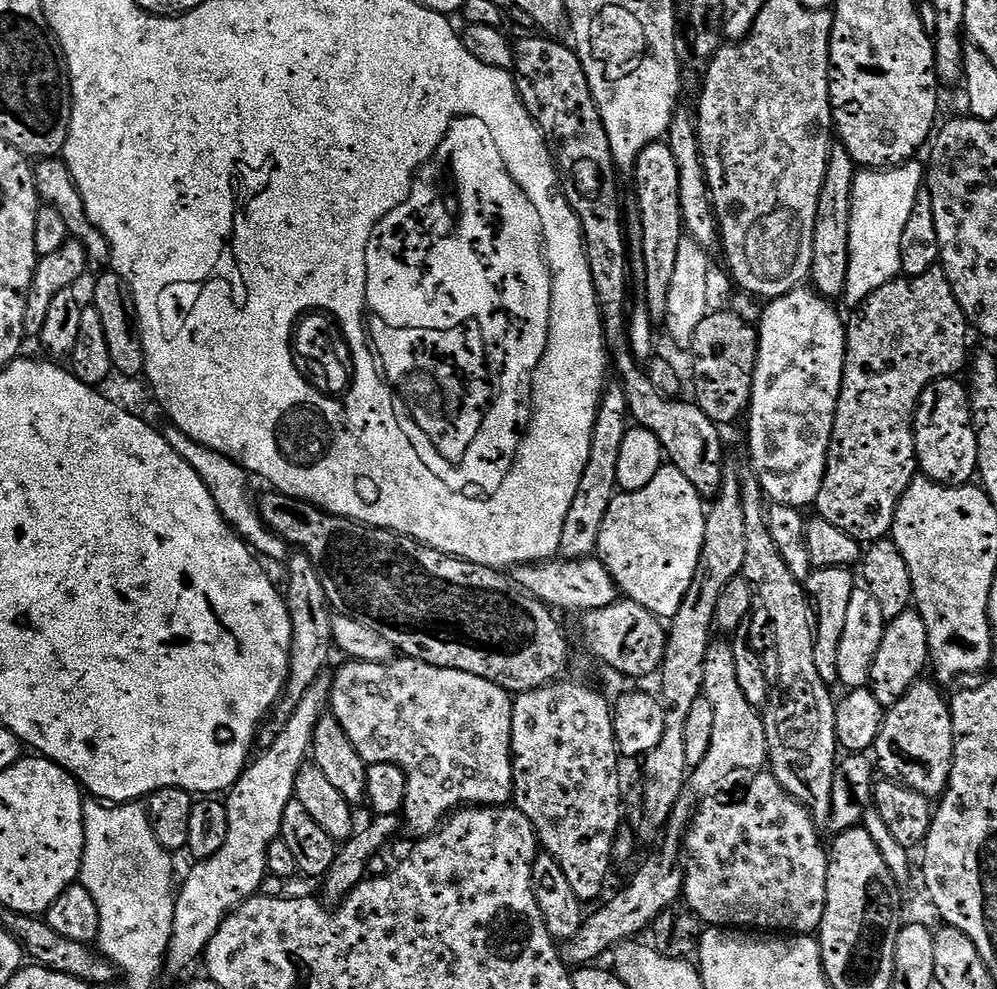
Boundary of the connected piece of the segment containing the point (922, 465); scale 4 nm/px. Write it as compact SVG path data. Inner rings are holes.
M945 378L936 380L920 396L920 402L916 405L916 419L914 431L916 433L916 459L918 468L927 479L936 484L947 484L949 486L964 486L968 480L977 475L978 472L978 438L977 427L972 422L972 401L968 398L968 389L959 379Z

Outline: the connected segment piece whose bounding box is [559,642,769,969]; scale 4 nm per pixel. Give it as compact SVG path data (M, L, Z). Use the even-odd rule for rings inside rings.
M713 642L708 647L703 699L708 700L710 706L714 706L714 738L710 738L710 750L706 750L706 758L702 758L702 762L691 769L682 794L670 814L667 826L664 827L656 857L646 861L637 870L632 885L625 892L618 893L613 900L605 899L599 905L601 908L580 925L578 934L574 934L572 940L563 941L559 945L560 956L573 969L595 965L599 956L607 957L617 944L639 937L639 932L641 935L652 920L662 914L662 910L673 907L681 899L685 874L685 869L680 868L679 864L680 856L682 860L682 841L700 801L711 797L715 793L712 791L735 768L760 770L769 763L764 718L754 706L750 706L750 702L746 702L746 694L742 694L742 686L738 686L731 643Z

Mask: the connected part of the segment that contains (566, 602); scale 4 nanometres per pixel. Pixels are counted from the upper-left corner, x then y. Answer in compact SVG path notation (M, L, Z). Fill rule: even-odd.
M553 558L534 564L521 564L510 572L511 579L516 585L535 600L541 600L553 610L559 608L601 608L616 603L618 596L611 587L604 588L604 580L609 579L608 572L604 569L604 563L599 558L587 558L582 560L563 560Z

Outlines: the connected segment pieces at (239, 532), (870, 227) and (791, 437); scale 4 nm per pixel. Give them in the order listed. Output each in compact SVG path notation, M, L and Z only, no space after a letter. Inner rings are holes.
M170 424L167 427L163 429L167 442L182 458L185 458L186 462L190 463L190 466L194 467L195 473L202 478L202 482L205 482L207 489L210 490L219 512L234 529L236 535L263 559L268 558L280 562L280 564L285 563L290 555L290 546L265 526L260 517L259 509L254 505L254 500L250 498L248 492L250 478L246 471L232 459L226 458L225 455L218 454L217 451L194 442L189 435L178 430L175 425Z
M913 158L906 164L897 164L895 168L885 168L883 170L860 170L857 171L854 178L854 186L852 187L852 213L850 214L850 266L848 267L848 277L846 278L846 286L844 287L843 303L852 304L851 306L859 306L865 302L871 301L872 295L879 290L883 284L888 284L892 279L895 281L901 275L899 251L902 243L902 232L906 227L906 222L910 219L911 210L914 209L915 199L921 188L926 184L926 168L922 163L919 164L919 159Z
M801 286L787 292L784 296L778 296L767 301L764 313L760 316L758 323L758 343L756 346L756 369L752 375L752 402L748 406L746 421L748 420L748 448L752 451L751 469L759 477L760 484L764 489L764 494L769 501L778 504L788 504L791 508L801 510L815 505L818 498L818 490L824 481L824 471L828 469L828 447L832 444L832 427L836 417L836 407L838 398L842 390L842 374L844 373L844 363L846 362L846 342L848 341L848 330L845 317L836 313L836 308L831 299L827 296L817 294L811 287Z

